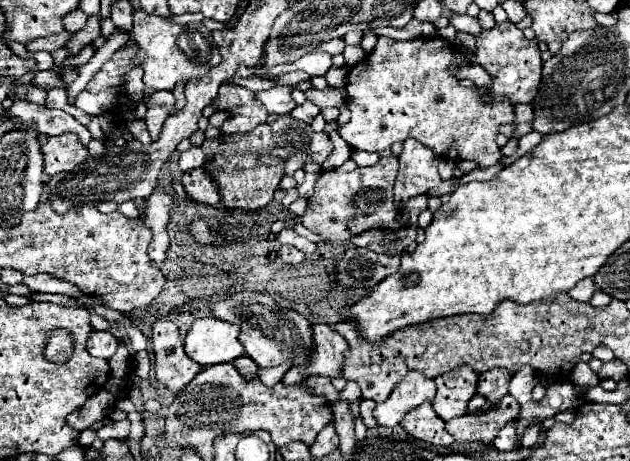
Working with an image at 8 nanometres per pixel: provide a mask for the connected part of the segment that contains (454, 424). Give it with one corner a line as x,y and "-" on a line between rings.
505,396
501,404
489,412
483,414
465,414
461,418
453,418
445,424
447,432
457,442
481,442
491,444
497,436
497,430
501,430
507,422
511,422
519,412
519,402
513,396

